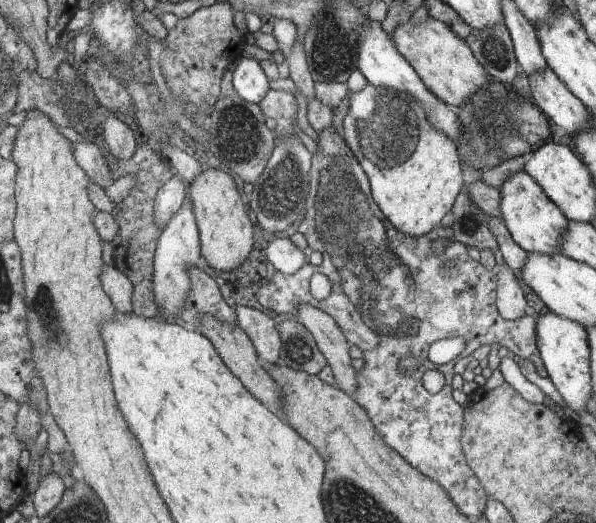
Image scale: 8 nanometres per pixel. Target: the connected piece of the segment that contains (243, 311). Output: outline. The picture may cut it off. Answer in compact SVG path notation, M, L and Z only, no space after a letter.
M253 307L236 308L240 327L249 335L261 362L268 365L281 363L282 339L273 318Z

